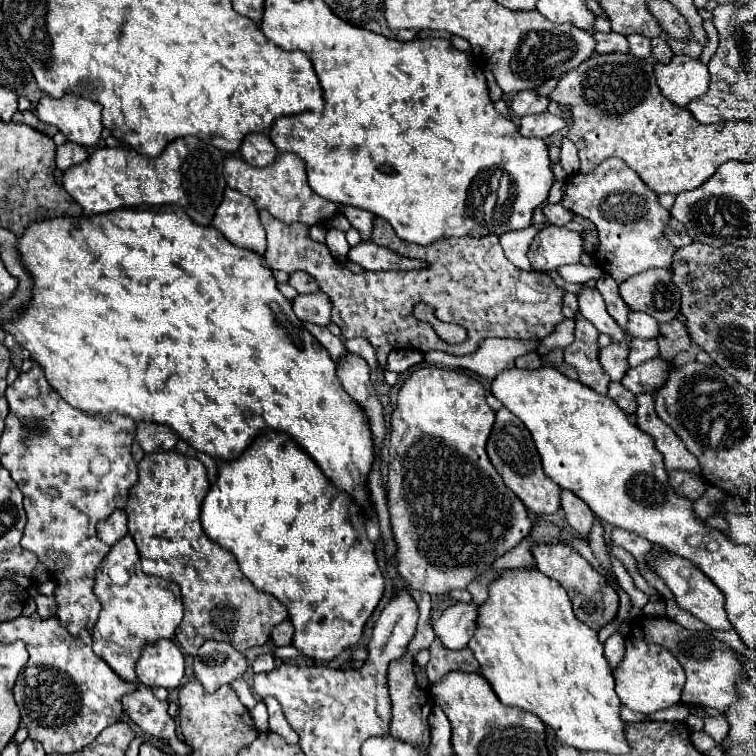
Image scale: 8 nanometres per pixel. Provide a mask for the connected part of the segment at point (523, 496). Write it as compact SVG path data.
M506 408L496 412L496 422L486 446L488 458L496 472L502 476L504 484L524 502L524 506L534 514L554 514L560 508L560 492L558 484L554 484L542 470L540 454L532 442L528 428Z

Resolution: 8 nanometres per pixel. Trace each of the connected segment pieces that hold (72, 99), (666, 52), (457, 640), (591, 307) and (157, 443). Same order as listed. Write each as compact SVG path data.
M68 94L66 98L42 96L34 114L44 124L58 126L58 130L74 144L94 146L102 134L102 106L86 98Z
M654 38L654 40L652 40L652 56L654 56L656 62L664 62L664 64L670 62L672 50L668 48L666 40L662 40L662 38Z
M454 604L444 610L444 614L434 622L434 634L440 638L442 646L448 650L466 648L468 640L476 630L476 604Z
M582 286L582 292L578 294L578 306L580 306L580 314L584 318L588 318L598 328L598 332L610 334L614 342L622 342L624 340L622 328L606 312L606 304L604 304L604 300L602 300L602 296L600 296L600 292L596 288Z
M138 422L138 430L136 430L136 440L140 442L142 450L146 454L150 452L166 452L166 450L174 450L178 436L176 432L172 432L168 426L164 424L156 424L156 422Z

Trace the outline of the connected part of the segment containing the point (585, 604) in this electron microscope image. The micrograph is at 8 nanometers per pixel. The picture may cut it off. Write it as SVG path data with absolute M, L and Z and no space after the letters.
M536 544L532 546L532 556L536 562L536 568L546 574L548 578L556 580L570 596L572 604L574 604L574 612L576 616L590 626L592 630L600 630L604 624L608 624L610 620L616 618L618 614L618 594L610 584L596 584L596 582L606 582L604 576L600 576L572 546L568 544Z

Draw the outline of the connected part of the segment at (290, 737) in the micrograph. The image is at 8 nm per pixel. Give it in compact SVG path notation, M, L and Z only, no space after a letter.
M264 698L264 704L266 704L268 714L270 714L270 730L276 732L276 734L280 734L286 742L296 744L296 742L298 742L298 734L296 734L296 732L292 730L292 726L286 722L278 700L274 700L274 698Z

